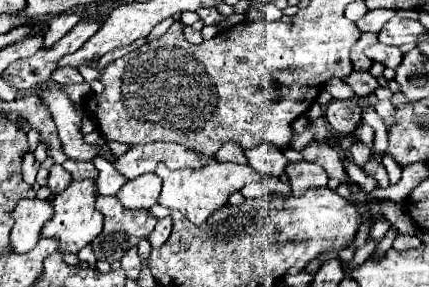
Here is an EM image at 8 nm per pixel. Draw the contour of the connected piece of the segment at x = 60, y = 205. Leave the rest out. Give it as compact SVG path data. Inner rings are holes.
M91 179L85 181L71 181L71 185L53 195L53 209L55 215L43 225L43 237L55 237L59 241L59 249L61 251L69 251L69 253L77 253L81 251L85 245L89 245L103 229L103 215L95 209L95 199L97 199L97 185Z

